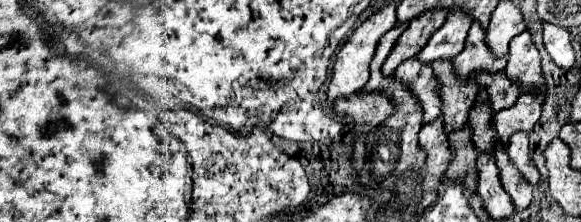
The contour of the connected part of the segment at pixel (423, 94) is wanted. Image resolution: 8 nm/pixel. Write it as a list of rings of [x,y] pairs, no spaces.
[[[411,57],[397,67],[393,79],[403,83],[421,105],[423,125],[439,117],[439,97],[435,97],[435,77],[431,77],[431,65],[419,65],[419,61]]]

